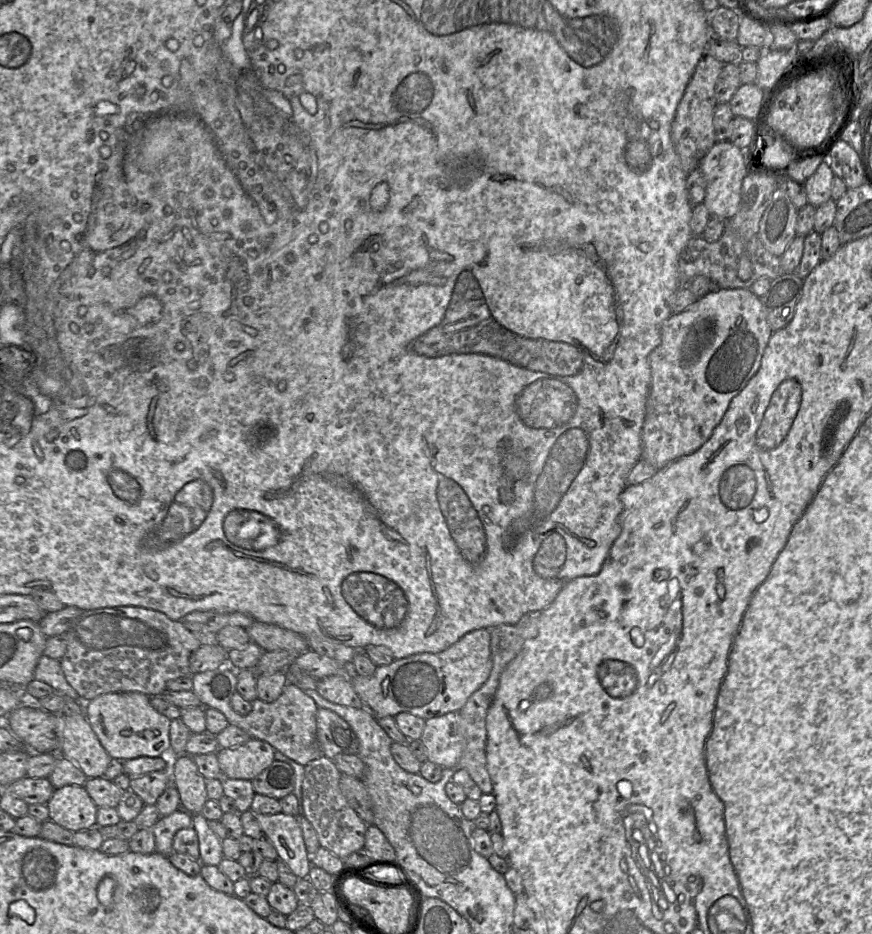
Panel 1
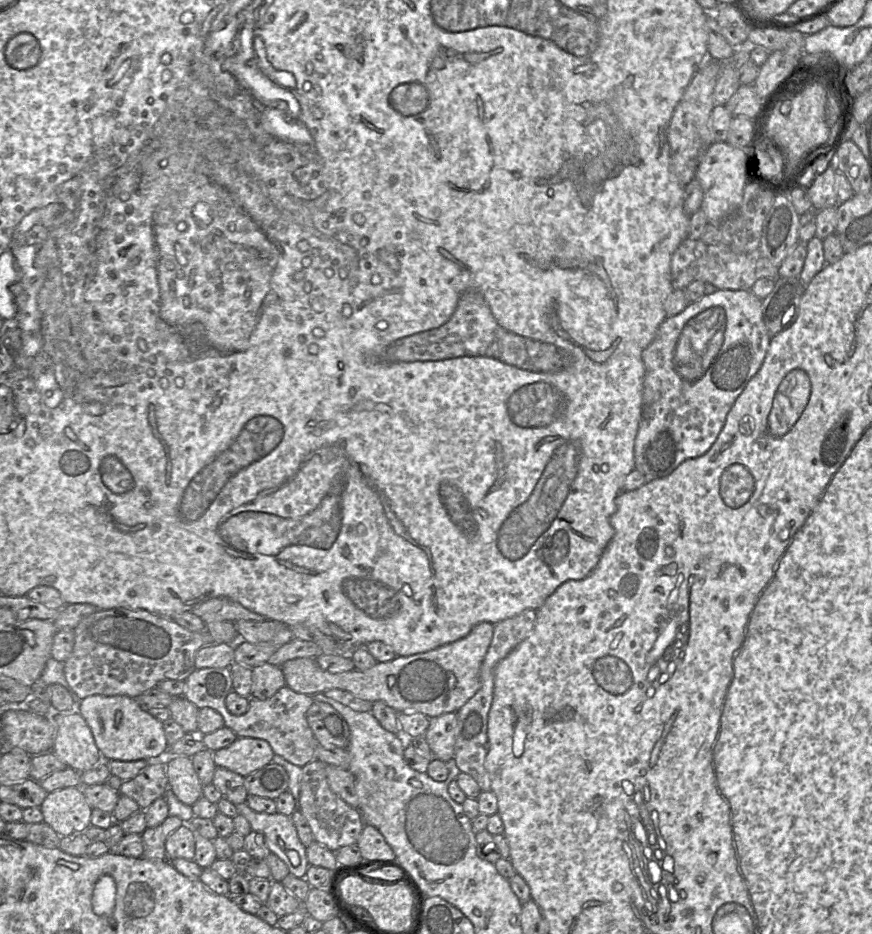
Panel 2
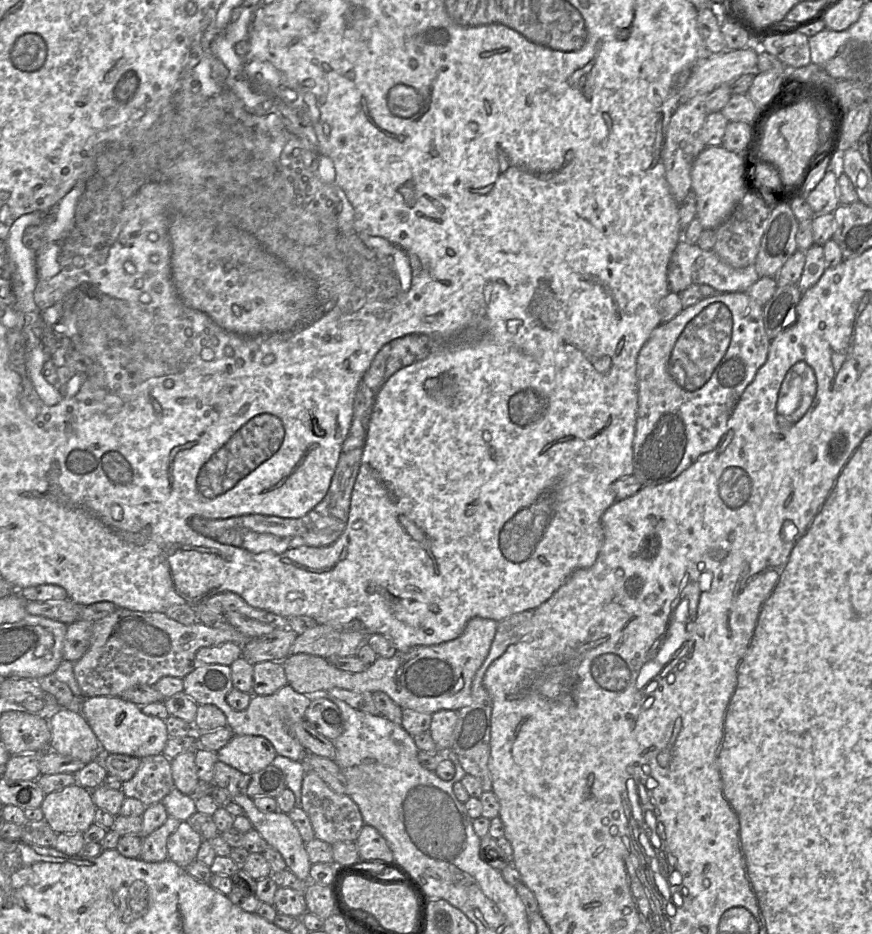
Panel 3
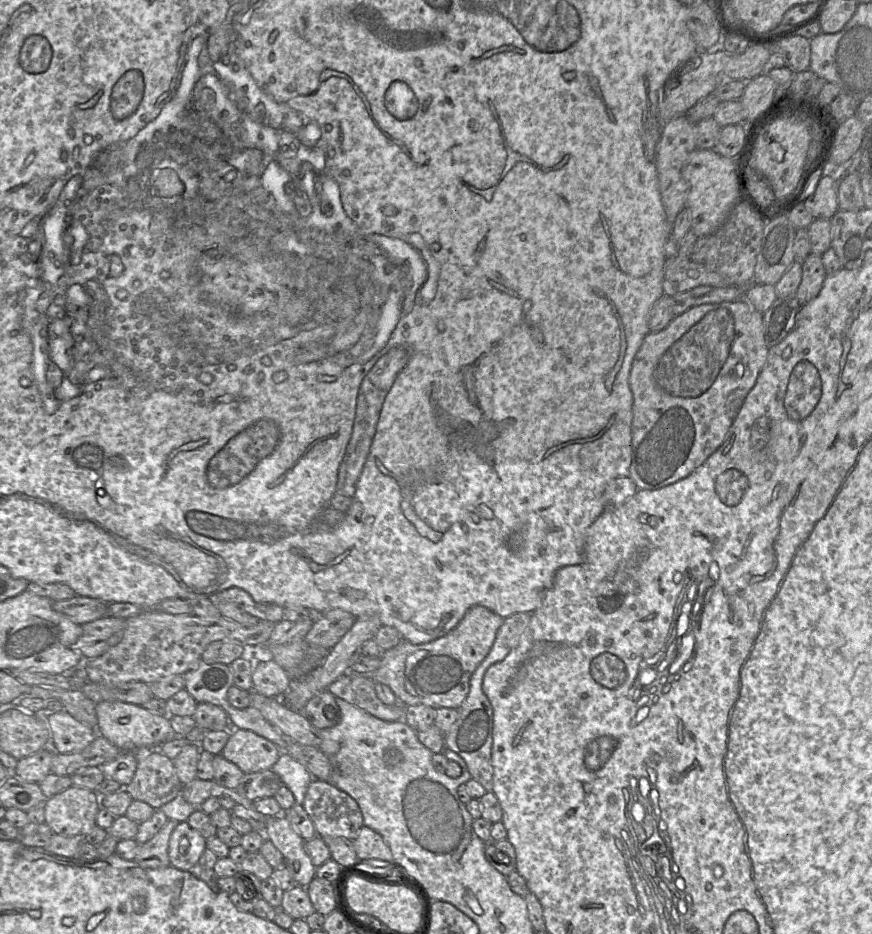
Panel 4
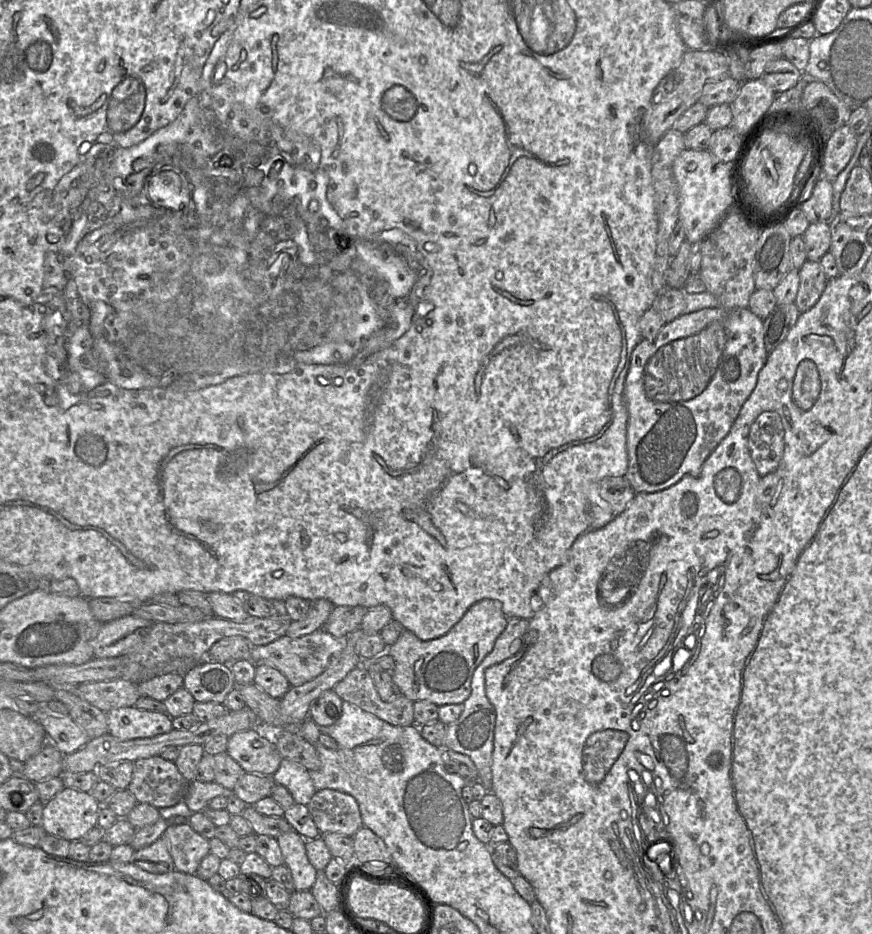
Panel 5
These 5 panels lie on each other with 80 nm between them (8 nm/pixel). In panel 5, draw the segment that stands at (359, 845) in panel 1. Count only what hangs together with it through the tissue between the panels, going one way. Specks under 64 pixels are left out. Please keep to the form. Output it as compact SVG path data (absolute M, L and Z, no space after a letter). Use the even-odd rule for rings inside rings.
M318 790L307 807L320 835L340 833L352 837L363 826L358 803L347 793Z

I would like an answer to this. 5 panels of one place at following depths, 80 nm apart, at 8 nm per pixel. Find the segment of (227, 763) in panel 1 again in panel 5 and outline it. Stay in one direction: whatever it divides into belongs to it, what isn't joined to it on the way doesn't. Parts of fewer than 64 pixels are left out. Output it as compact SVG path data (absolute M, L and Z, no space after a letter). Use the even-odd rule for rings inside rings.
M262 726L229 737L226 753L245 773L273 775L282 756L274 744L274 734Z

